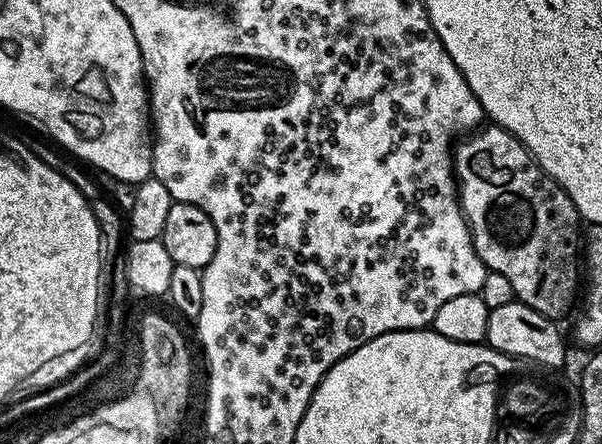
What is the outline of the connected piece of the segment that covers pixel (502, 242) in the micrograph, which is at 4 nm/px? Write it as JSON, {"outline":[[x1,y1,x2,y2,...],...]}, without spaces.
{"outline":[[494,124,484,125,482,128,476,129,473,136,464,137,454,147,453,165,457,179,459,206,463,209,463,215,467,217,467,227,471,230,471,239,479,259,486,264,488,270,501,272,501,276,508,278,509,284,513,284,513,292,518,301,533,307,537,312,541,312,541,316,546,318,560,320,559,318,565,317,570,312,571,305,575,302,575,289,579,286,579,278,581,286,581,219,573,200,569,200,569,196,565,191,537,165,535,157,524,148,521,140,517,140,517,136,513,136,507,130,502,130,502,128]]}

